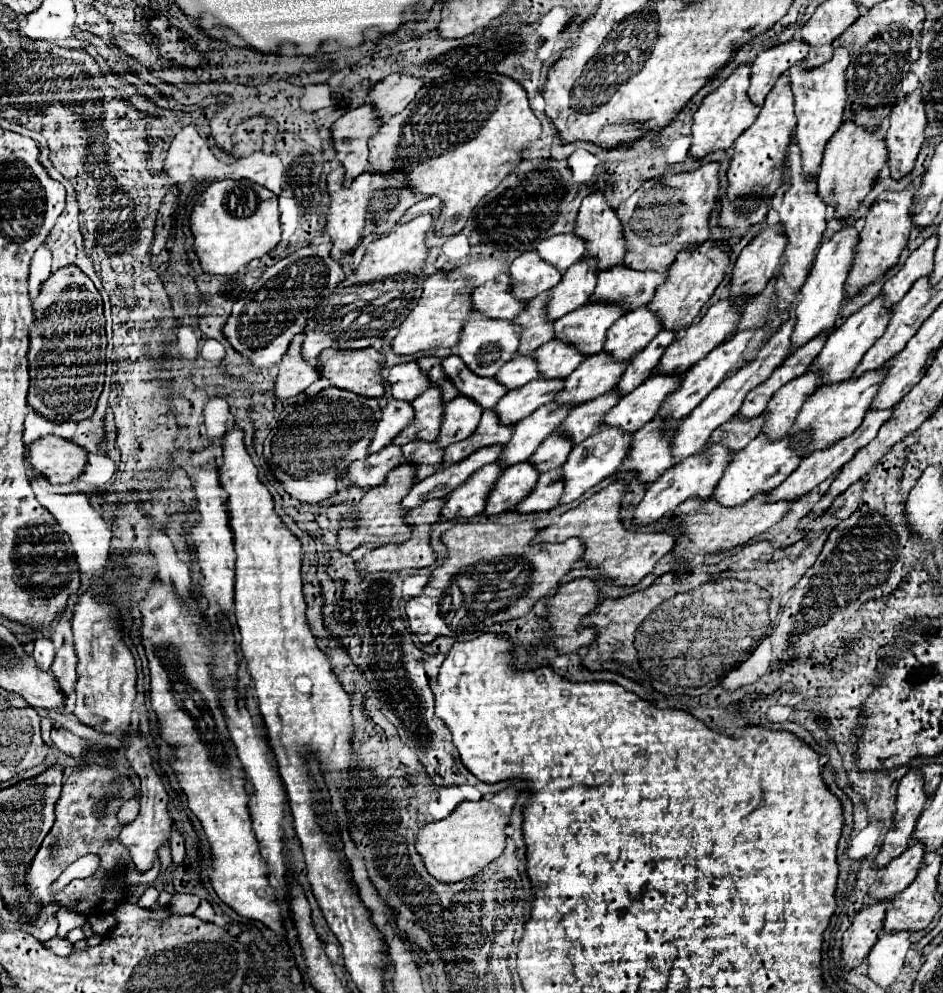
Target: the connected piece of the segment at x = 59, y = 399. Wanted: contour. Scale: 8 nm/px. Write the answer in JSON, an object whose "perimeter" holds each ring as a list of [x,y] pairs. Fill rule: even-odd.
{"perimeter":[[[67,265],[53,273],[39,289],[39,295],[33,299],[35,321],[29,331],[29,373],[31,385],[27,401],[29,405],[49,417],[51,421],[81,421],[93,415],[95,403],[103,389],[105,379],[105,317],[103,317],[103,301],[93,281],[77,267]]]}

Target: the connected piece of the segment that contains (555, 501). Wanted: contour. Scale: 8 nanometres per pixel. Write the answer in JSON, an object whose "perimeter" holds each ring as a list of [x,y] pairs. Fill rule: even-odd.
{"perimeter":[[[557,467],[547,473],[541,473],[533,493],[527,499],[523,499],[515,509],[521,513],[547,511],[557,507],[561,503],[561,497],[563,497],[563,467]]]}

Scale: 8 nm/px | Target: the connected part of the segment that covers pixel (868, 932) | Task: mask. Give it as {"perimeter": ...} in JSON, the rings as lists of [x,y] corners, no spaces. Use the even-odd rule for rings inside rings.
{"perimeter":[[[873,901],[871,905],[863,907],[851,927],[843,935],[843,969],[853,969],[855,965],[863,963],[871,947],[875,945],[881,929],[883,929],[883,919],[885,911],[889,907],[889,901]]]}

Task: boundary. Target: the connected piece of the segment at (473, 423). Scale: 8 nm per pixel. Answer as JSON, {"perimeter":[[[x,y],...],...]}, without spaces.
{"perimeter":[[[457,395],[453,401],[449,401],[443,413],[443,429],[437,437],[439,445],[447,447],[451,443],[467,439],[477,429],[481,413],[483,407],[469,397]]]}

